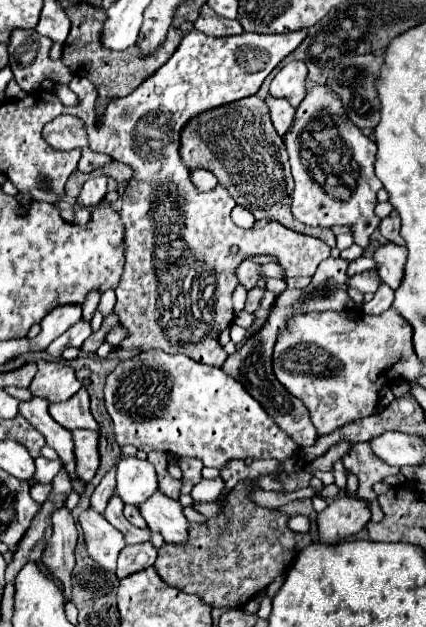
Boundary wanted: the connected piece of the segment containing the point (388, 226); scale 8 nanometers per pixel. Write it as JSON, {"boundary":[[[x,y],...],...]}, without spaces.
{"boundary":[[[387,216],[381,220],[379,224],[379,230],[381,230],[381,236],[397,246],[405,246],[405,240],[399,236],[399,226],[401,226],[401,220],[399,216]]]}

